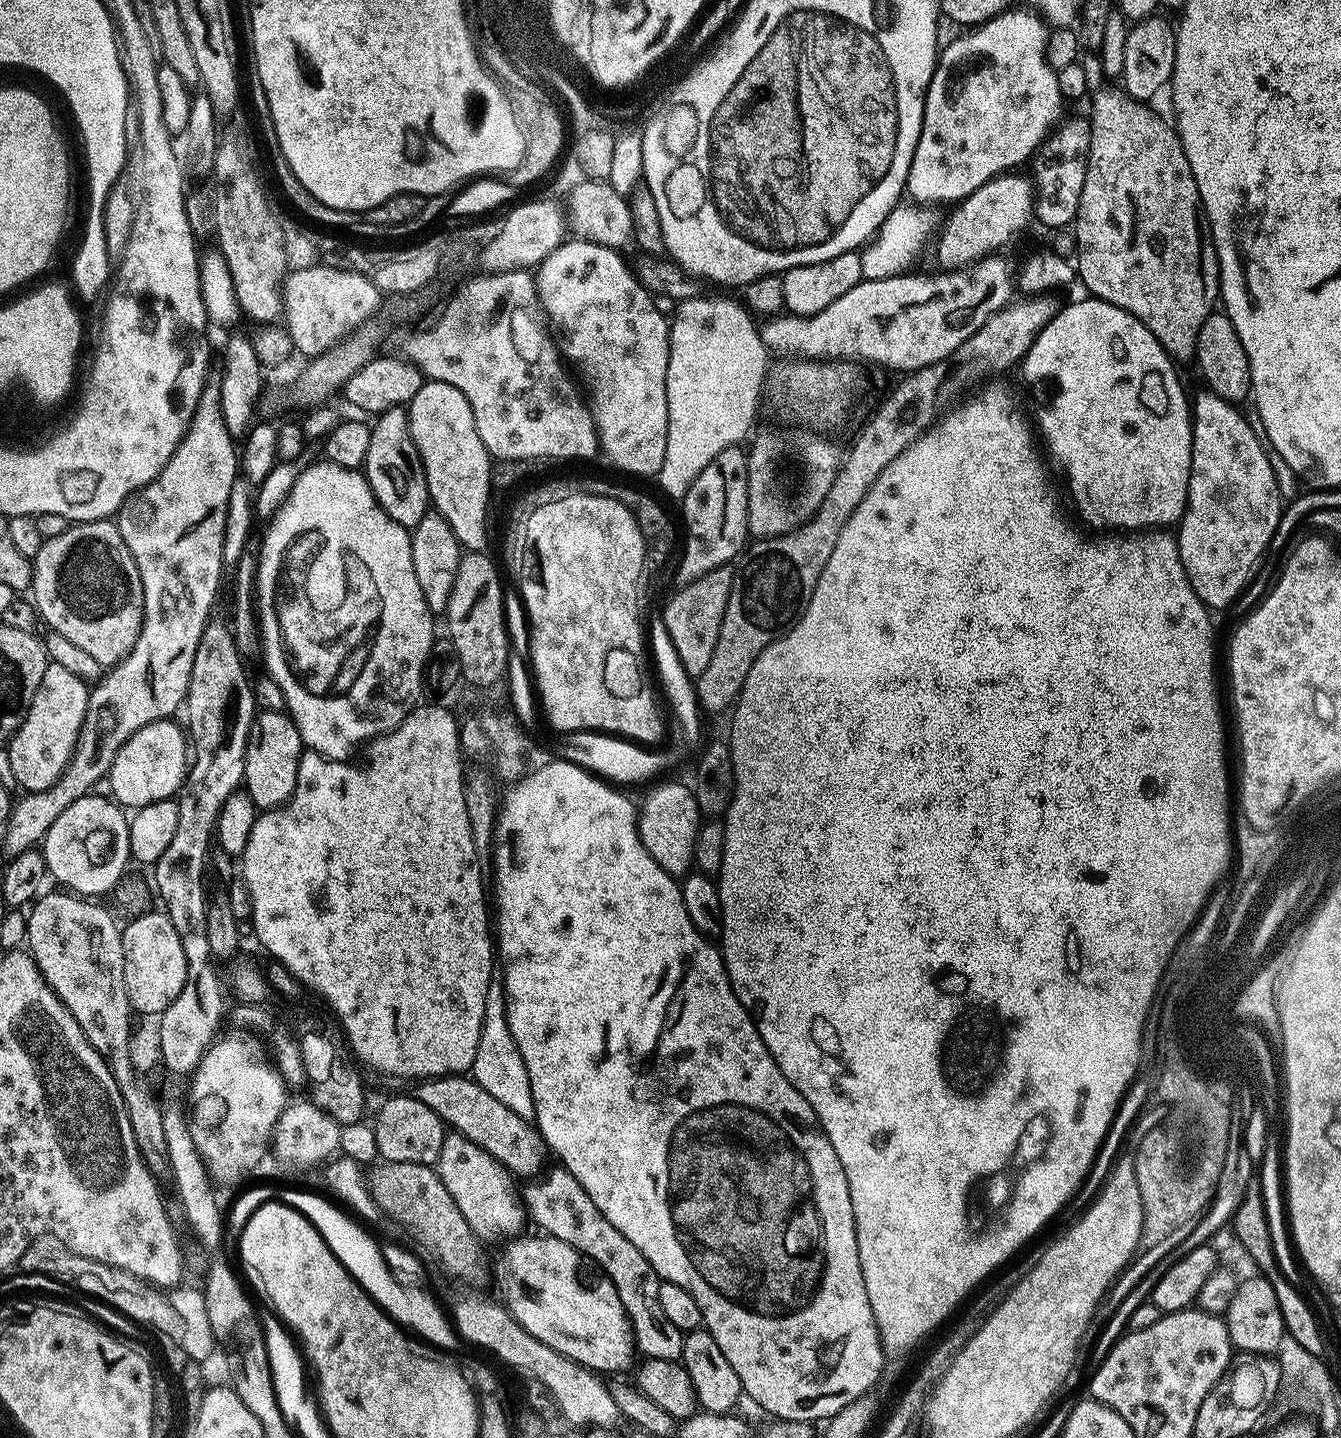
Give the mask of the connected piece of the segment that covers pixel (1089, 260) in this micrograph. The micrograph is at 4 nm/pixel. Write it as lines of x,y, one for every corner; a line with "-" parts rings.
1102,90
1095,96
1092,102
1090,130
1091,150
1088,155
1086,180
1082,186
1082,194
1074,221
1074,229
1076,228
1074,267
1079,283
1084,283
1092,291
1089,293
1095,299
1110,302
1138,317
1152,331
1154,338
1158,338
1158,342
1163,345
1171,357
1191,361
1196,354
1196,331
1200,329
1204,319
1212,315
1214,311
1212,299
1215,301
1218,296
1218,261
1215,251
1208,250
1212,248
1212,237
1209,235
1210,225
1207,219
1202,218
1202,205
1197,182
1190,169
1190,162
1186,159
1185,148
1181,144
1179,133
1159,115
1152,112
1147,105
1139,101
1126,100
1125,93
1120,90
1117,92

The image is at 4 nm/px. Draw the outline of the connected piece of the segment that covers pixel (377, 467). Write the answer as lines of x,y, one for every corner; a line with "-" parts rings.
391,407
386,412
379,413
375,417
376,424
371,425
370,447
366,450
364,459
363,474
368,482
368,488
372,491
372,496
376,499
380,509
388,515
393,524
399,524
401,528
413,529
422,522
424,513
429,511
430,501
428,499
428,487
425,486
423,473
418,467
418,457
416,447
412,445
412,440
408,437
408,423
406,412
403,407

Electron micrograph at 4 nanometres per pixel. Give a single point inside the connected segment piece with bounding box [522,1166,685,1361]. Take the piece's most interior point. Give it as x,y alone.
562,1209

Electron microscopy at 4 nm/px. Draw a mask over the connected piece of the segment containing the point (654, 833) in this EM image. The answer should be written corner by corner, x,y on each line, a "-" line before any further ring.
668,780
665,784
656,784
644,796
640,804
640,814
635,817
634,825
640,833
642,846
671,876
681,877
693,865
696,855
696,834
700,824
700,811
691,787

